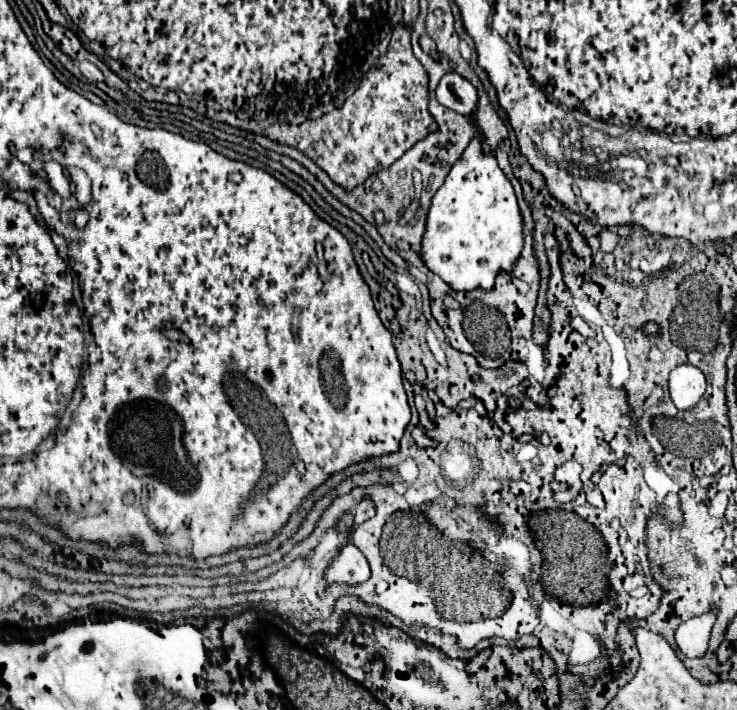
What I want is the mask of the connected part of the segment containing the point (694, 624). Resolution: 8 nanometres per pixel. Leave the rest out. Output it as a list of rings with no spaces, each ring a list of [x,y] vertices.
[[[712,608],[702,617],[684,621],[676,631],[676,645],[686,657],[702,657],[708,647],[712,625],[716,621],[718,609]]]

